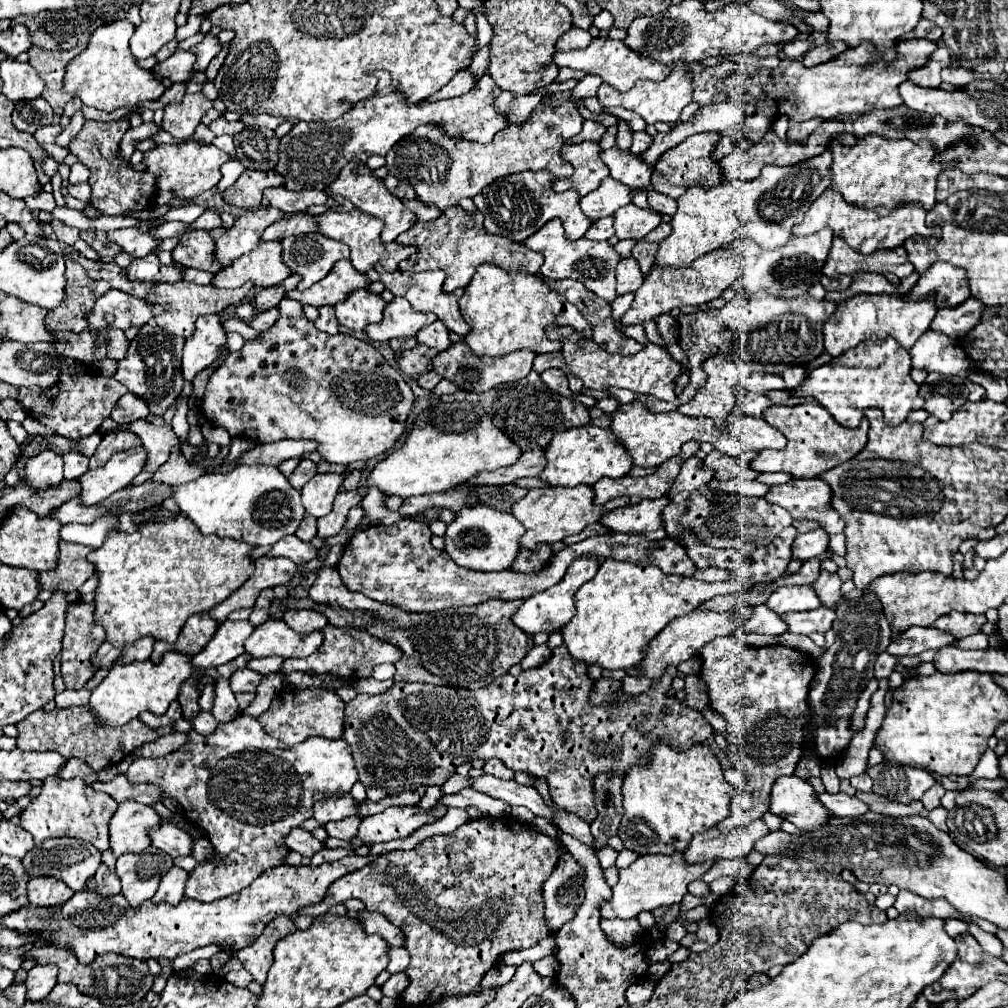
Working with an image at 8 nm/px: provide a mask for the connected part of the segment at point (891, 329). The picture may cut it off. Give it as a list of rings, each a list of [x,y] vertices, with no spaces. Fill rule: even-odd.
[[[855,295],[847,301],[841,301],[837,305],[837,311],[829,321],[823,325],[825,333],[825,353],[831,357],[839,357],[841,353],[857,347],[861,341],[867,341],[867,337],[877,335],[881,339],[893,337],[901,343],[903,349],[911,349],[913,343],[929,329],[933,317],[937,313],[937,307],[933,301],[917,301],[917,303],[905,303],[899,295]]]

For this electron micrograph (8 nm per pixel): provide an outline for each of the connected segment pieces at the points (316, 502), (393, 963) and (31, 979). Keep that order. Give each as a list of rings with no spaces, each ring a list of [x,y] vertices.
[[[317,473],[313,475],[301,489],[301,501],[305,511],[313,517],[327,515],[331,511],[333,499],[343,483],[343,475],[339,473]]]
[[[389,947],[387,971],[389,973],[399,973],[399,971],[405,971],[407,965],[409,965],[409,953],[405,951],[405,947]]]
[[[35,965],[25,979],[27,1001],[41,1001],[57,983],[57,965]]]

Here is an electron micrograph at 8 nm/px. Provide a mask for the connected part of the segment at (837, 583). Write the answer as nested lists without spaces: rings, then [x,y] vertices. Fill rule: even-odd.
[[[821,569],[819,579],[811,585],[813,589],[817,589],[817,595],[821,599],[821,603],[825,607],[833,607],[837,603],[837,599],[843,595],[841,593],[841,579],[837,573],[829,573],[825,569]]]

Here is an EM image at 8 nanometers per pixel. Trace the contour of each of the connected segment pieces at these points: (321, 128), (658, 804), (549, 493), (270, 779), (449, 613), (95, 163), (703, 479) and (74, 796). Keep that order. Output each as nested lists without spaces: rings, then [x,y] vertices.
[[[377,71],[375,75],[379,77],[375,93],[355,103],[339,119],[331,123],[297,123],[285,137],[281,137],[279,163],[275,165],[275,171],[285,177],[285,189],[325,191],[327,185],[337,179],[339,171],[349,161],[353,161],[353,157],[365,163],[371,155],[387,155],[387,151],[399,139],[415,131],[419,125],[439,125],[449,137],[473,139],[481,143],[489,143],[493,135],[507,125],[507,119],[491,107],[491,101],[501,93],[501,89],[497,89],[495,81],[487,73],[479,79],[475,91],[435,103],[405,103],[401,93],[395,87],[391,87],[391,79],[385,71]]]
[[[653,745],[645,765],[633,765],[623,783],[623,819],[619,835],[627,849],[641,855],[685,851],[695,833],[707,831],[723,821],[735,795],[731,783],[725,781],[717,757],[705,745],[693,745],[687,751],[669,749],[669,745]]]
[[[589,485],[541,487],[541,489],[531,489],[521,501],[517,501],[517,505],[513,505],[511,513],[525,527],[525,535],[521,537],[521,547],[535,549],[537,543],[555,543],[567,535],[581,533],[587,525],[597,523],[603,513],[613,511],[617,507],[625,507],[627,503],[629,503],[629,497],[617,497],[613,501],[607,501],[605,505],[595,505],[593,489]]]
[[[239,713],[233,721],[219,723],[209,735],[201,735],[195,729],[187,731],[187,743],[165,757],[135,759],[127,769],[127,779],[131,785],[153,783],[161,787],[161,797],[179,801],[183,813],[187,813],[187,821],[199,823],[199,829],[205,831],[213,849],[217,849],[217,857],[213,861],[203,861],[193,871],[189,871],[185,897],[197,901],[215,901],[241,891],[265,869],[283,865],[291,853],[291,849],[285,845],[285,833],[313,817],[315,801],[333,793],[349,793],[353,783],[357,783],[357,769],[351,749],[343,739],[309,737],[307,741],[299,743],[297,751],[283,749],[281,741],[269,737],[269,733],[261,729],[257,717]]]
[[[335,567],[317,571],[317,579],[309,597],[317,603],[341,605],[347,609],[369,609],[379,617],[379,623],[369,629],[375,637],[397,645],[405,655],[397,663],[395,683],[433,683],[457,685],[469,691],[489,685],[489,681],[505,675],[511,665],[521,663],[533,647],[531,635],[511,623],[511,615],[523,601],[485,601],[477,607],[445,609],[441,613],[407,613],[395,605],[373,601],[361,593],[351,593],[343,585]]]
[[[127,117],[113,123],[87,121],[81,133],[69,145],[69,151],[77,155],[77,159],[91,171],[89,177],[89,185],[93,189],[91,205],[95,205],[103,215],[125,215],[129,211],[141,211],[155,205],[155,197],[157,197],[155,177],[151,173],[139,173],[129,163],[117,159],[119,141],[127,129],[129,129]]]
[[[689,457],[683,463],[677,481],[669,489],[669,505],[661,515],[667,535],[679,533],[681,529],[687,527],[701,535],[701,539],[711,547],[733,547],[733,537],[741,537],[743,545],[767,545],[779,535],[783,527],[791,525],[791,515],[785,509],[771,505],[761,497],[759,499],[751,497],[751,509],[749,497],[743,495],[717,493],[715,499],[715,493],[707,487],[713,475],[715,473],[707,469],[703,461],[697,457]]]
[[[47,777],[43,781],[41,793],[29,803],[29,807],[21,813],[21,827],[27,829],[35,845],[41,845],[45,839],[51,837],[77,837],[93,843],[99,851],[109,849],[109,833],[107,825],[117,809],[117,803],[99,791],[93,791],[89,785],[85,785],[83,779],[59,779],[59,777]]]

